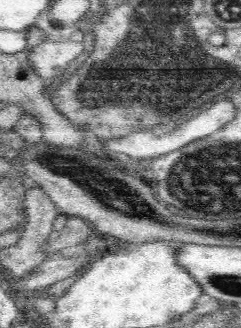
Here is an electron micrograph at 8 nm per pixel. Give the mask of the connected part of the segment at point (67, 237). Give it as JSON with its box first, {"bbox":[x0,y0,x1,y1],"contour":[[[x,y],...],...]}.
{"bbox":[44,216,93,258],"contour":[[[68,216],[66,225],[60,231],[53,231],[48,237],[44,254],[47,258],[58,254],[63,248],[85,244],[85,240],[93,232],[93,225],[87,219]]]}

